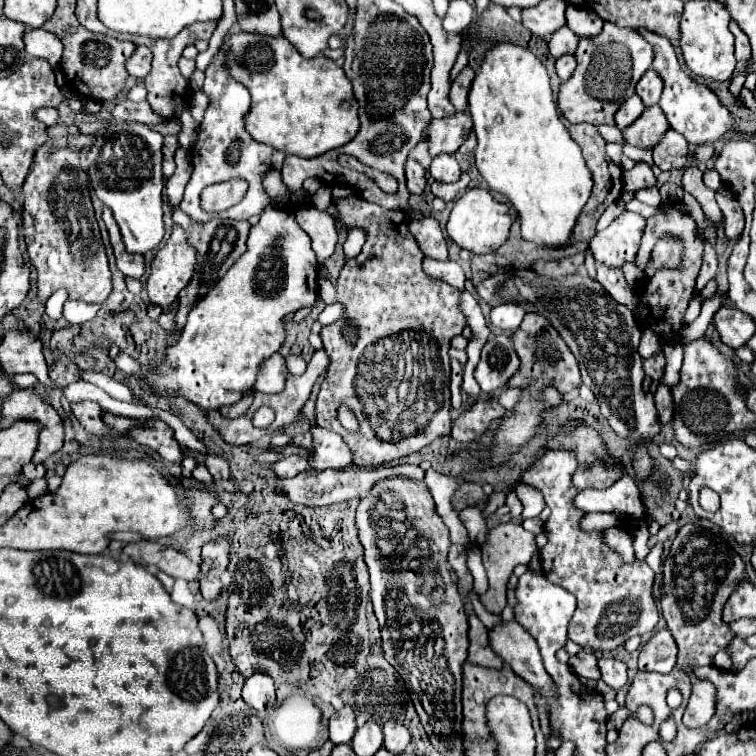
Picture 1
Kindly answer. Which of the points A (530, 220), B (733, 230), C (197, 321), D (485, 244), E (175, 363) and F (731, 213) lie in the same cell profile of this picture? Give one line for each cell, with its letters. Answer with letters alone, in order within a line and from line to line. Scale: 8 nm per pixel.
A
B F
C E
D

